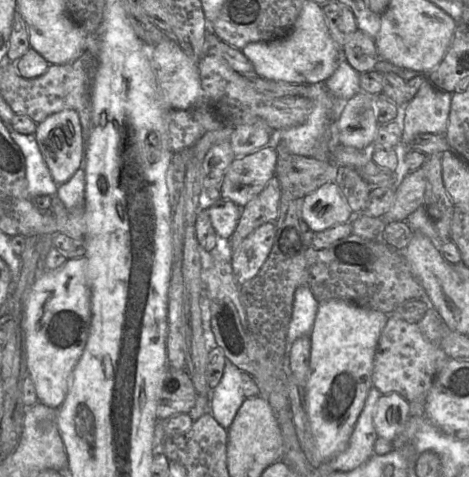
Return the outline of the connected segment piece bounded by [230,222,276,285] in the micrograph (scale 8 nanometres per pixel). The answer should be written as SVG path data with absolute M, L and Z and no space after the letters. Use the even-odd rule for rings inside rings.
M275 222L264 223L232 249L230 262L239 285L257 275L272 249L275 232Z

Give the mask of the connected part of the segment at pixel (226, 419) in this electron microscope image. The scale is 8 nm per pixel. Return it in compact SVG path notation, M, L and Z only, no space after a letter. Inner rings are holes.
M227 361L220 382L211 390L209 409L218 424L227 430L246 399L241 385L242 371Z

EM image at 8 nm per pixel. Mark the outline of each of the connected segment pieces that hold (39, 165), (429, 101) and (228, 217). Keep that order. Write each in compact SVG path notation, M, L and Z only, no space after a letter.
M11 127L9 132L24 157L27 191L31 199L40 195L56 194L58 185L54 182L43 159L35 135L21 134Z
M426 80L415 96L404 106L398 107L396 120L403 125L400 142L394 148L397 156L397 167L393 172L393 187L395 190L402 183L410 170L406 164L406 155L410 150L410 141L421 133L445 134L448 126L452 93L436 88L429 80Z
M220 198L215 202L205 203L209 218L218 237L229 239L233 235L241 212L242 207L228 199Z

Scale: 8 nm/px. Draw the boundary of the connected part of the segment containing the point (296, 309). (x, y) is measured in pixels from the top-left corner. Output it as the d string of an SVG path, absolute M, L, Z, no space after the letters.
M309 285L297 288L286 336L288 351L295 340L309 335L315 321L318 305L319 302L315 299Z

